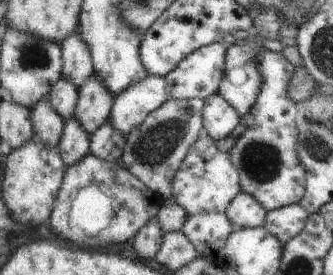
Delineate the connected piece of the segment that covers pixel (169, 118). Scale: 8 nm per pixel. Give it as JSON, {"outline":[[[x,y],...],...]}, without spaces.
{"outline":[[[170,98],[126,136],[120,165],[163,200],[172,198],[172,182],[186,154],[199,138],[203,128],[202,110],[206,104],[207,99]]]}

